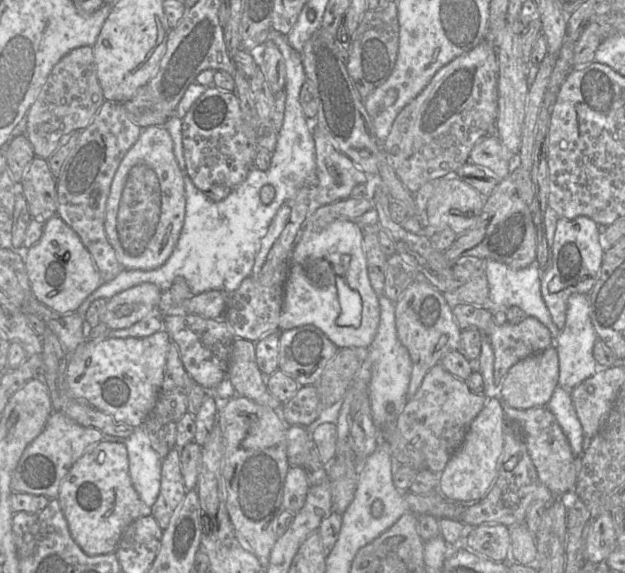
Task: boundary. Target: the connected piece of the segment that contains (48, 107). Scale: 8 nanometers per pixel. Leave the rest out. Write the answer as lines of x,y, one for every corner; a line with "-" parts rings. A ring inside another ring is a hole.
81,46
62,57
26,115
26,136
35,156
49,159
73,131
82,131
92,122
104,101
93,48

